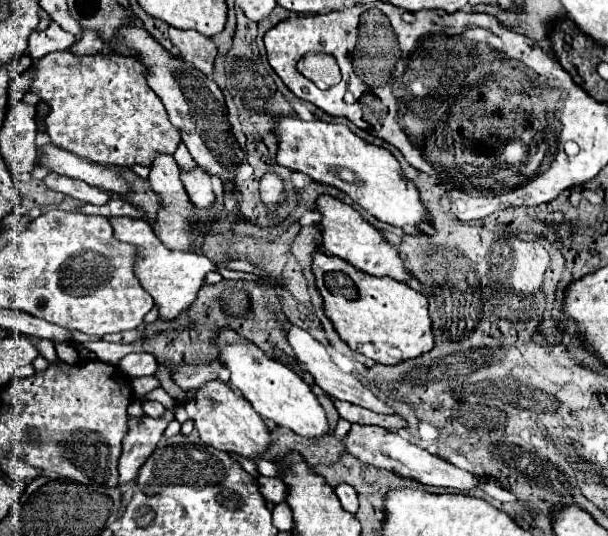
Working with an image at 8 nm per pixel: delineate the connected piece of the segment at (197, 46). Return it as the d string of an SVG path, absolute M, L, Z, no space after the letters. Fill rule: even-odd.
M170 28L170 40L180 50L182 58L190 62L194 68L204 72L206 76L214 72L214 58L216 58L218 48L208 36L196 30Z

